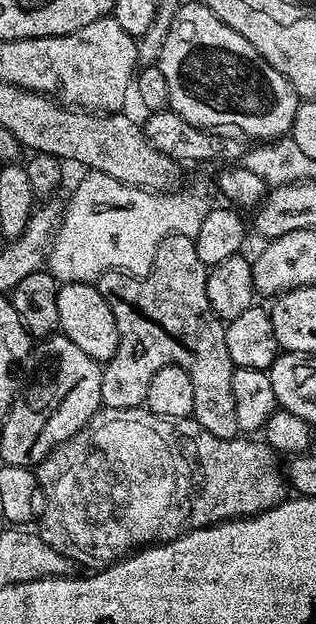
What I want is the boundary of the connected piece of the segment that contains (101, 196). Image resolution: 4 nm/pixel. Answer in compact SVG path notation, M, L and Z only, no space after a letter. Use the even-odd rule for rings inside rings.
M92 171L84 176L84 179L76 185L67 207L65 203L62 208L59 230L55 232L55 240L51 242L49 270L60 284L95 283L99 276L107 271L123 271L127 275L143 279L153 269L153 257L157 253L157 245L161 245L165 236L195 236L209 210L206 197L198 195L195 191L176 190L174 193L146 191L143 187L127 185L100 171Z

